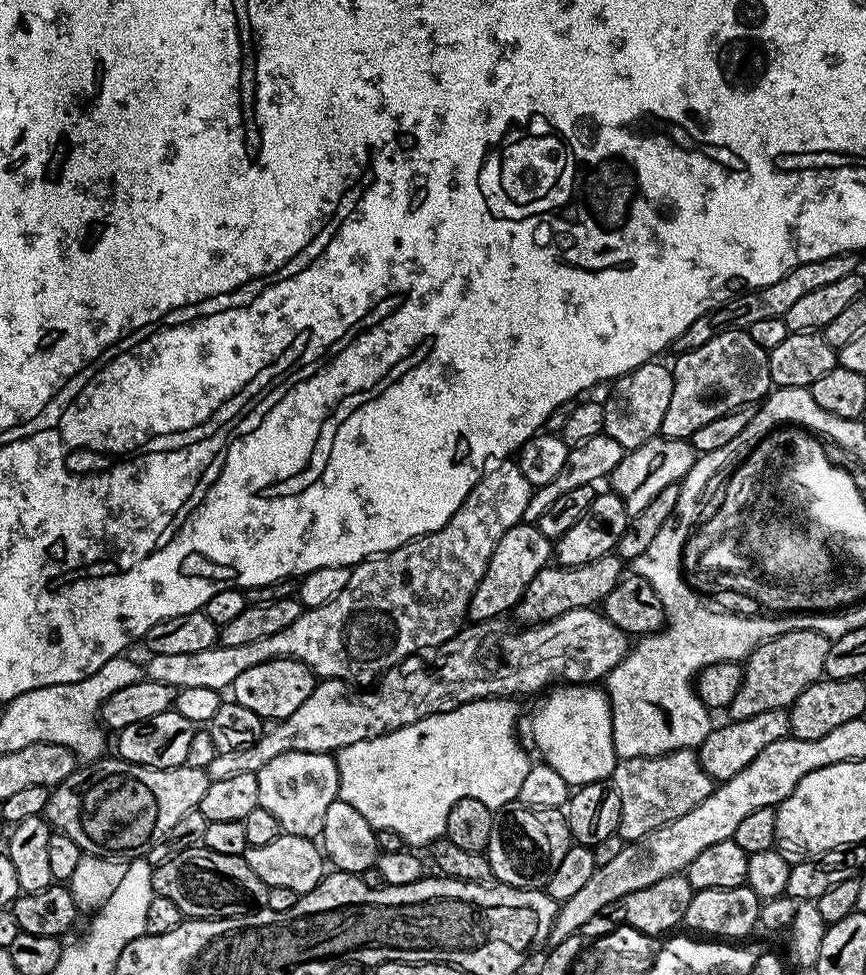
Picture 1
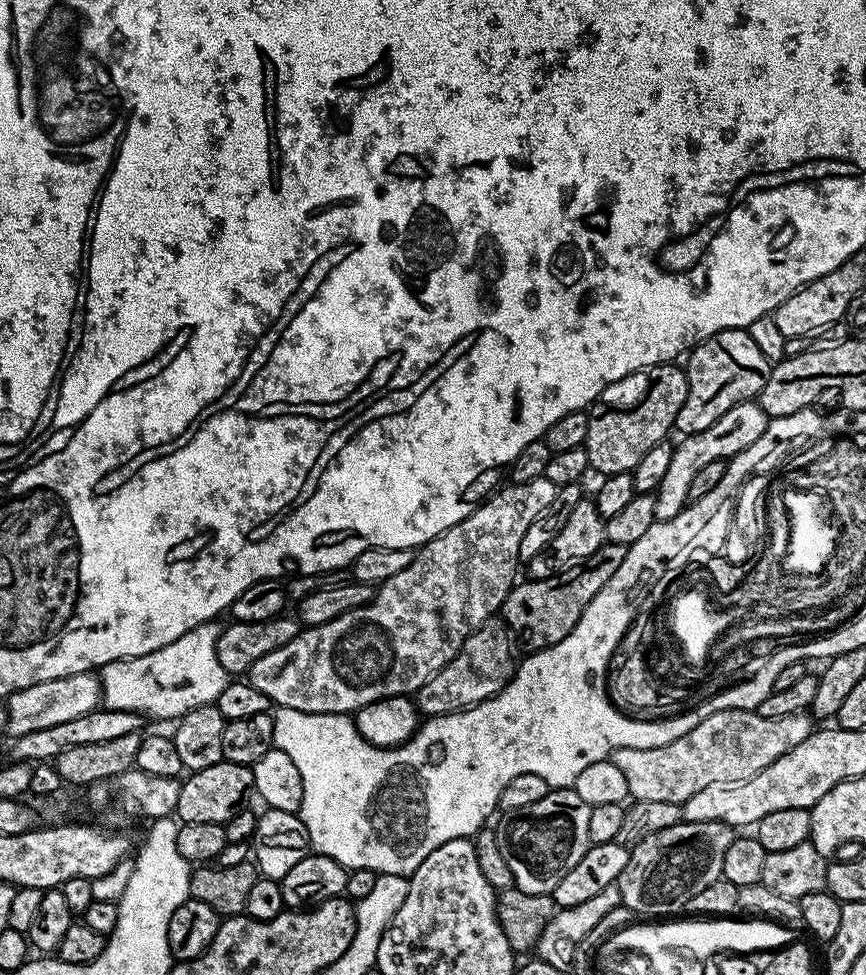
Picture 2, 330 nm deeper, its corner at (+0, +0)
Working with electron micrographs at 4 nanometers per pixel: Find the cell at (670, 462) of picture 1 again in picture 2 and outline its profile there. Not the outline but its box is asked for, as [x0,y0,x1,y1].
[654,399,769,522]

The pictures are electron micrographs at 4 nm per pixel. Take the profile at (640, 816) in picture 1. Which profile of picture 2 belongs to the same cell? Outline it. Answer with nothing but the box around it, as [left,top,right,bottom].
[610,708,814,806]

